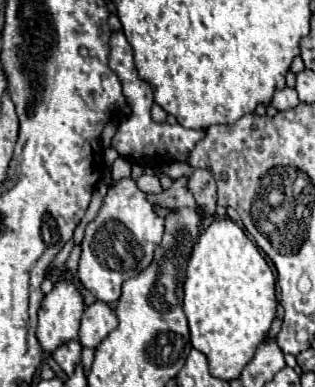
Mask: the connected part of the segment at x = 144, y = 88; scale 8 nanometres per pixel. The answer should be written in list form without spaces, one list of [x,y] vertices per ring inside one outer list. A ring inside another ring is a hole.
[[[122,32],[112,34],[110,68],[116,72],[122,88],[124,88],[124,96],[132,108],[132,114],[122,122],[122,126],[118,126],[118,130],[112,138],[112,146],[118,150],[118,154],[124,160],[128,160],[130,164],[142,164],[142,166],[160,166],[164,162],[188,162],[192,148],[196,146],[198,140],[204,138],[206,132],[190,130],[180,124],[172,124],[172,126],[168,126],[166,122],[158,124],[152,120],[152,116],[150,116],[150,108],[154,102],[152,86],[138,76],[138,70],[134,66],[134,58],[132,58],[132,46],[128,44],[128,40]]]

